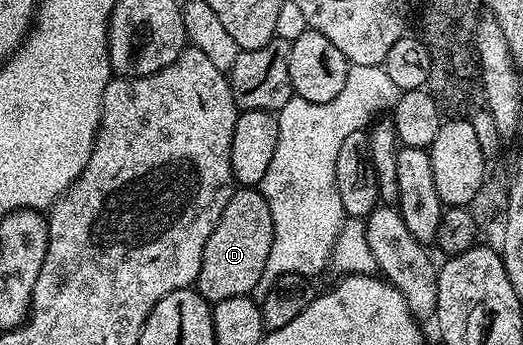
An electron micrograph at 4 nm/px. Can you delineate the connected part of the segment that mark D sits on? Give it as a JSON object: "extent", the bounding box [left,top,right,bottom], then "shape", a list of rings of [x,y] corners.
{"extent":[194,187,274,302],"shape":[[[237,187],[230,202],[226,202],[226,210],[222,210],[222,218],[218,218],[218,226],[214,226],[214,234],[206,242],[206,250],[202,250],[202,266],[194,285],[196,291],[209,302],[255,293],[273,242],[274,218],[259,187]]]}

